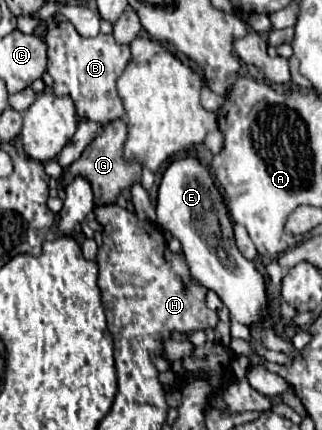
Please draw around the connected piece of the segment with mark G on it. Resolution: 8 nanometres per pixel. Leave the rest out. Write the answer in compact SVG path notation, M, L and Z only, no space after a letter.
M115 119L115 121L105 123L103 131L87 145L87 149L83 151L83 155L65 171L63 185L71 183L73 177L81 175L81 177L85 177L91 183L97 205L113 203L123 189L129 189L131 183L135 183L135 181L141 179L141 167L139 167L139 163L131 163L123 155L125 137L127 137L127 125L125 125L123 119Z

